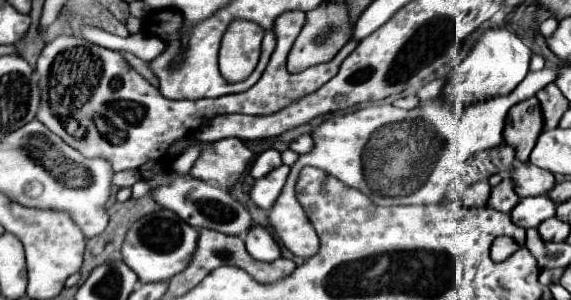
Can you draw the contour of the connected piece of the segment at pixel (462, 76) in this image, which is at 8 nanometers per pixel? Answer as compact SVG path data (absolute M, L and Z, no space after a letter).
M508 26L488 28L482 34L482 38L476 42L476 46L470 50L470 54L454 70L448 86L444 88L444 96L450 102L454 102L458 108L464 108L466 104L486 100L490 96L508 94L528 74L530 58L532 58L532 50L524 44L522 36L518 36L514 28Z

